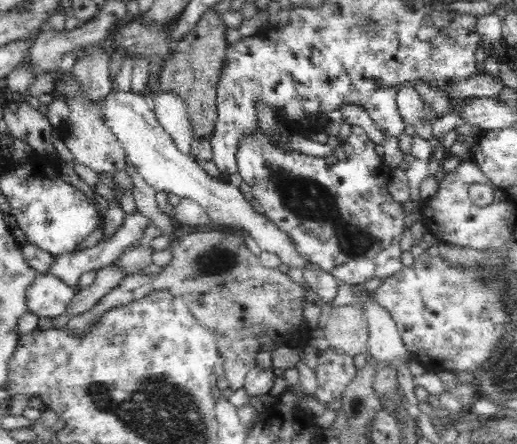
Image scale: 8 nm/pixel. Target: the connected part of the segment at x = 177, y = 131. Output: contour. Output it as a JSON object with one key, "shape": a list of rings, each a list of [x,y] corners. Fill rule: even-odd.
{"shape":[[[157,92],[154,96],[151,108],[157,116],[161,127],[165,128],[177,149],[185,155],[190,155],[193,148],[193,139],[189,135],[189,119],[187,119],[187,111],[185,105],[181,103],[181,99],[175,94],[165,94]]]}

